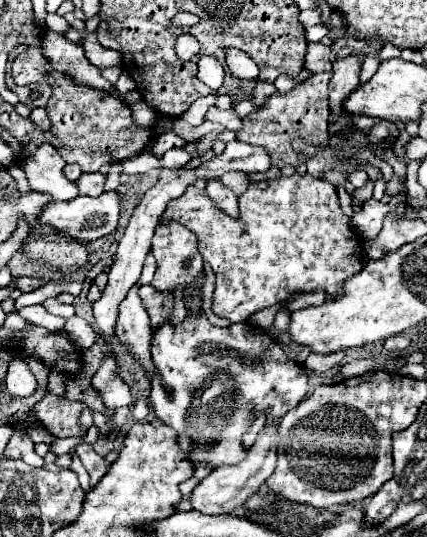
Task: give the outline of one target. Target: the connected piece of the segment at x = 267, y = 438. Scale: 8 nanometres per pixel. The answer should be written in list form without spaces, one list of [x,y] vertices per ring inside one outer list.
[[[277,425],[275,427],[265,427],[261,429],[255,445],[249,449],[247,457],[239,465],[223,465],[217,467],[209,477],[205,477],[193,491],[193,507],[201,513],[207,515],[219,515],[219,513],[231,513],[235,507],[243,505],[247,497],[257,493],[261,485],[269,479],[269,475],[275,471],[275,461],[277,461],[277,449],[279,449],[279,433]]]

